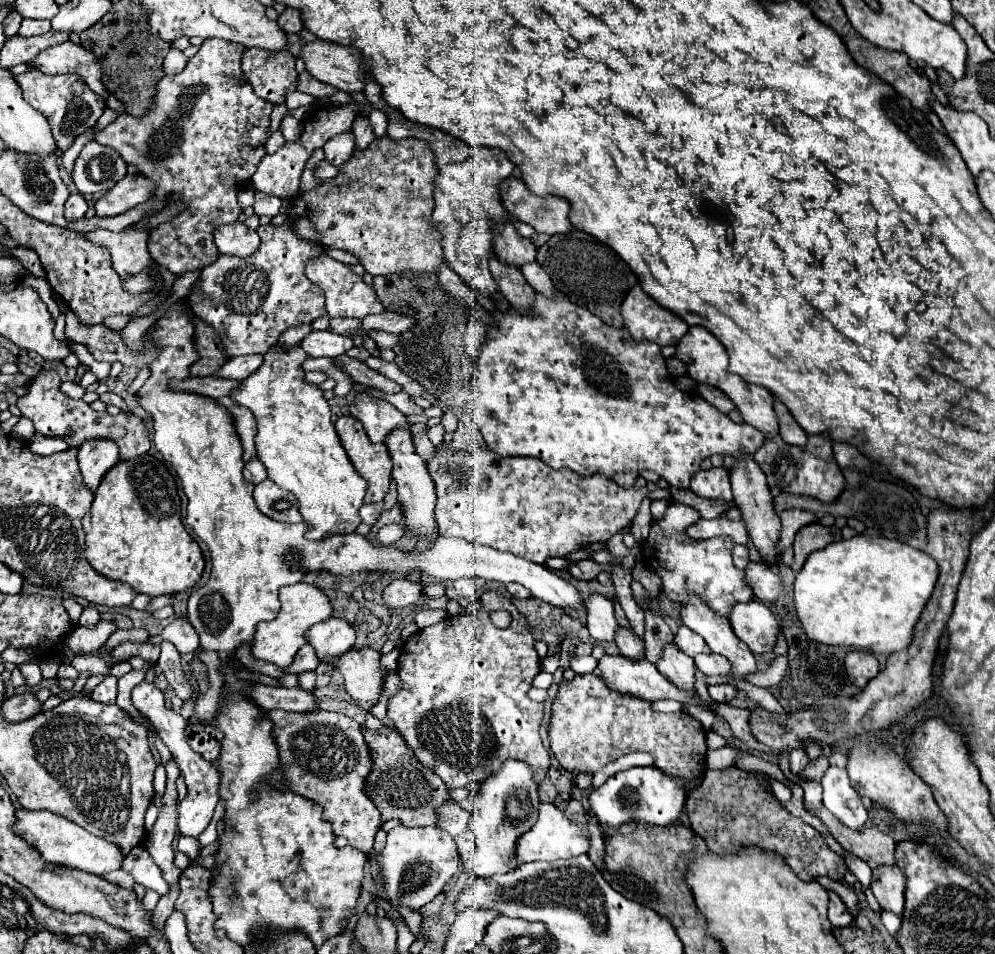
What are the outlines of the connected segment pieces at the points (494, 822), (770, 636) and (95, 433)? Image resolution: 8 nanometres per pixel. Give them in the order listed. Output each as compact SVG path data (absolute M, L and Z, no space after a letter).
M508 758L492 776L488 776L488 780L480 784L478 792L472 795L472 800L469 828L475 836L478 850L468 858L470 870L482 878L512 870L514 866L518 866L514 860L516 838L522 832L528 832L528 828L532 828L532 824L538 820L538 782L532 768L526 762Z
M754 600L748 604L736 604L728 620L736 636L746 642L754 654L772 652L776 646L780 626L774 614L762 602Z
M42 370L40 376L32 380L28 390L28 396L18 398L16 406L22 410L22 416L34 422L36 432L42 436L62 438L70 448L80 448L80 444L88 440L108 438L118 444L120 460L134 460L150 450L150 434L136 414L120 412L118 416L110 416L108 412L94 412L84 400L72 400L60 392L60 376L54 370Z

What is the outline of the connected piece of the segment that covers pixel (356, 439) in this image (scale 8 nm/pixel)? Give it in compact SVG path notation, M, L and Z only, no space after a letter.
M342 416L336 422L338 436L342 446L352 460L358 474L368 482L364 502L380 502L390 486L390 472L392 472L392 458L388 454L386 444L374 444L368 440L364 426L360 420L352 416Z

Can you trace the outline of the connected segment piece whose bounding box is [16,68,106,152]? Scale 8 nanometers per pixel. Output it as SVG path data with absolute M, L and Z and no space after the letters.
M36 68L26 70L24 74L16 76L18 84L24 90L24 100L34 106L38 112L44 114L44 118L50 124L52 136L56 140L56 146L64 152L68 150L68 146L74 142L76 136L80 136L82 132L90 130L96 120L102 116L106 104L104 100L94 94L76 74L60 74L60 76L46 76Z

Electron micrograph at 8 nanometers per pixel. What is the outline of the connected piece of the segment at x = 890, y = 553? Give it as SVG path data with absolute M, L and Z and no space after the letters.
M858 534L848 540L832 542L828 548L822 548L820 552L812 552L812 556L808 556L794 582L794 604L808 638L820 644L854 646L892 654L900 648L906 648L908 640L912 638L916 620L920 618L920 612L924 610L924 604L928 602L936 580L938 564L928 554L898 540Z

